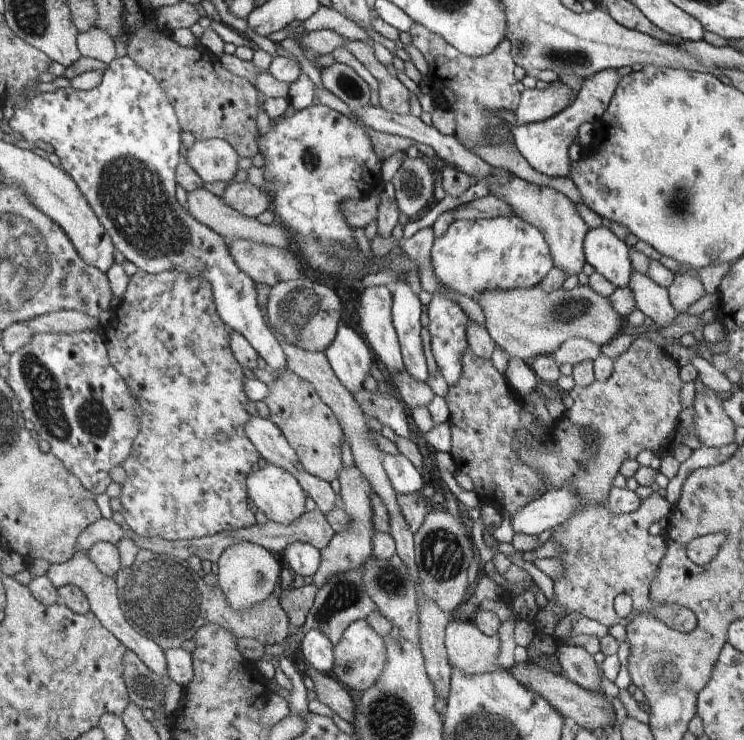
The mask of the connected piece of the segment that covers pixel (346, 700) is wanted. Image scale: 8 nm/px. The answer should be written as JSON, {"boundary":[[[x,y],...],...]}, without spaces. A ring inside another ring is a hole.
{"boundary":[[[308,667],[307,674],[314,681],[317,699],[322,704],[326,704],[340,718],[344,718],[352,724],[355,720],[357,704],[354,703],[350,692],[332,674],[317,671],[314,667]]]}

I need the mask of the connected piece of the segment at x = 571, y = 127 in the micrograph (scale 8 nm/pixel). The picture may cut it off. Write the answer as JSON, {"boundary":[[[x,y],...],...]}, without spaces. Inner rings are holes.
{"boundary":[[[607,68],[584,78],[575,101],[569,107],[566,107],[562,112],[555,114],[553,117],[547,118],[543,121],[512,126],[515,147],[521,152],[521,155],[528,161],[528,164],[530,164],[535,171],[549,177],[569,176],[571,163],[573,162],[570,159],[570,155],[568,155],[570,144],[574,142],[574,138],[578,135],[578,127],[580,124],[584,124],[584,122],[593,122],[597,125],[598,120],[602,118],[602,115],[606,112],[621,79],[621,76],[618,75],[616,70],[617,69]]]}

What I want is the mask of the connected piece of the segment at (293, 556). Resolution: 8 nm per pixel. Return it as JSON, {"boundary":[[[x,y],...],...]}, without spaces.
{"boundary":[[[295,541],[286,544],[282,558],[294,575],[312,576],[321,566],[321,551],[310,543]]]}

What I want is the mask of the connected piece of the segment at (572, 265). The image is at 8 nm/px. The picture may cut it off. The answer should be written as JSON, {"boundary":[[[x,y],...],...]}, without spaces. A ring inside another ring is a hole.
{"boundary":[[[510,175],[503,183],[492,183],[489,186],[489,194],[505,201],[512,208],[511,212],[514,215],[518,215],[527,223],[533,223],[542,230],[542,234],[549,243],[556,267],[561,268],[568,276],[581,272],[586,262],[583,242],[590,228],[580,216],[573,200],[556,189],[529,183],[516,175]]]}

